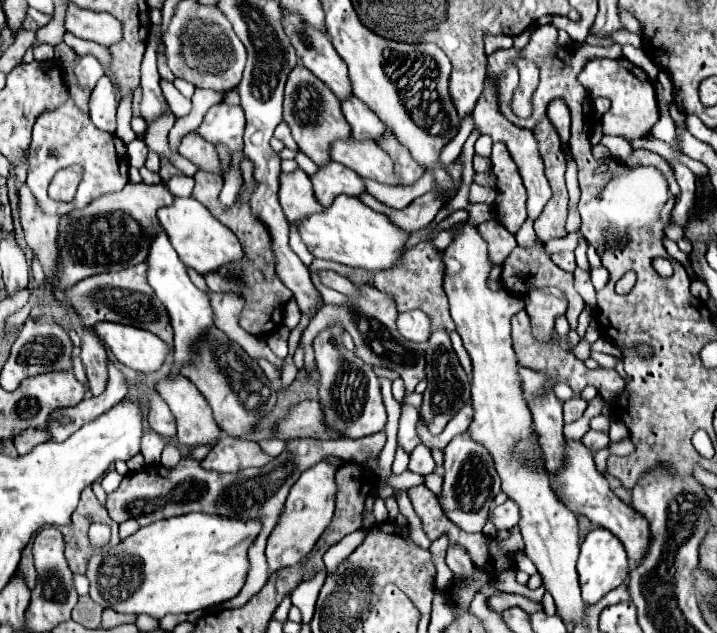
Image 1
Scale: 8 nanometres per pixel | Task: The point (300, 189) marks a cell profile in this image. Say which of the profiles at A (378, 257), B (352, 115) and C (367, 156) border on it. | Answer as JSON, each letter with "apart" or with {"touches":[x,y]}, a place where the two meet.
{"A":{"touches":[309,215]},"B":"apart","C":"apart"}

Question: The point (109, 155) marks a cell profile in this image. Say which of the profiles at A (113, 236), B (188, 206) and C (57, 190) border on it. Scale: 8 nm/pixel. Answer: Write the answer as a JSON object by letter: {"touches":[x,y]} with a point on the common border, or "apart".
{"A":{"touches":[95,199]},"B":"apart","C":{"touches":[77,187]}}

